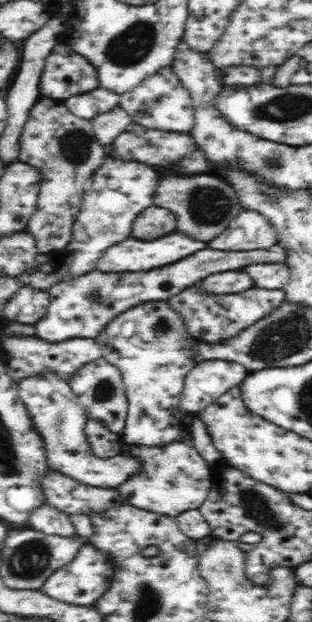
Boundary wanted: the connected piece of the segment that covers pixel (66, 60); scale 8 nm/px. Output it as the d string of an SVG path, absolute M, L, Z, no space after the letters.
M57 44L45 62L39 84L41 96L63 101L99 88L99 75L71 46Z

